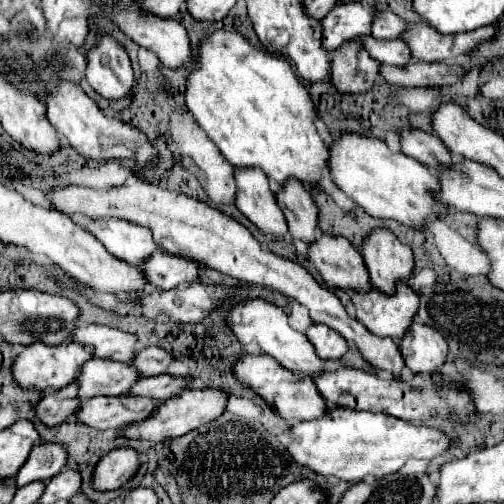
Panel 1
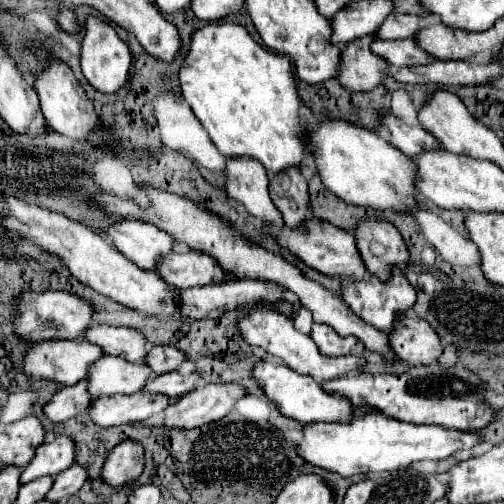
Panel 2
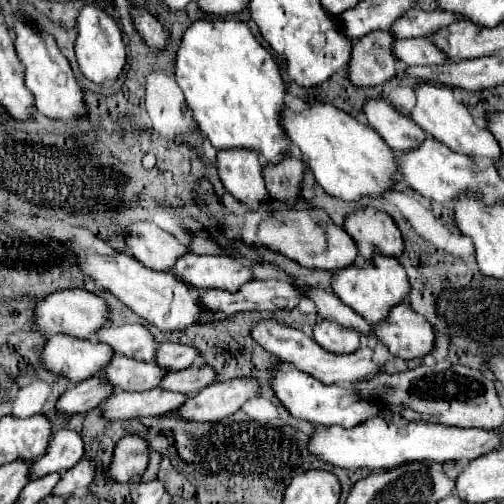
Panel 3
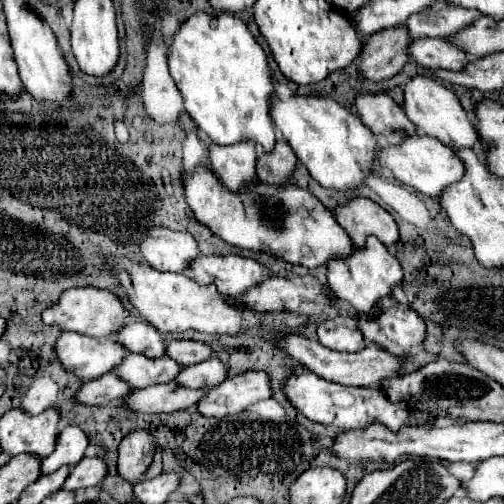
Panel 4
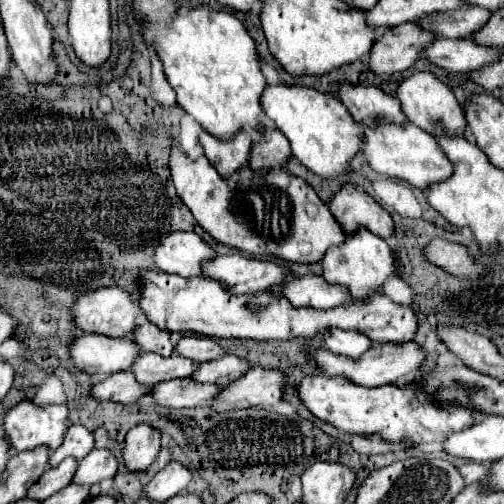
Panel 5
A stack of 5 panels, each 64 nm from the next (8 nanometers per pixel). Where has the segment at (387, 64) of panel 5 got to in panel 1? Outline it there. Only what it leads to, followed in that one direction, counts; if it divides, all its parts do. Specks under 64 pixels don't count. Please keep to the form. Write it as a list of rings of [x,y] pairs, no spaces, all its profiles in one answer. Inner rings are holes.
[[[360,40],[344,42],[332,52],[330,80],[338,92],[368,92],[380,76],[380,62],[374,60]]]

